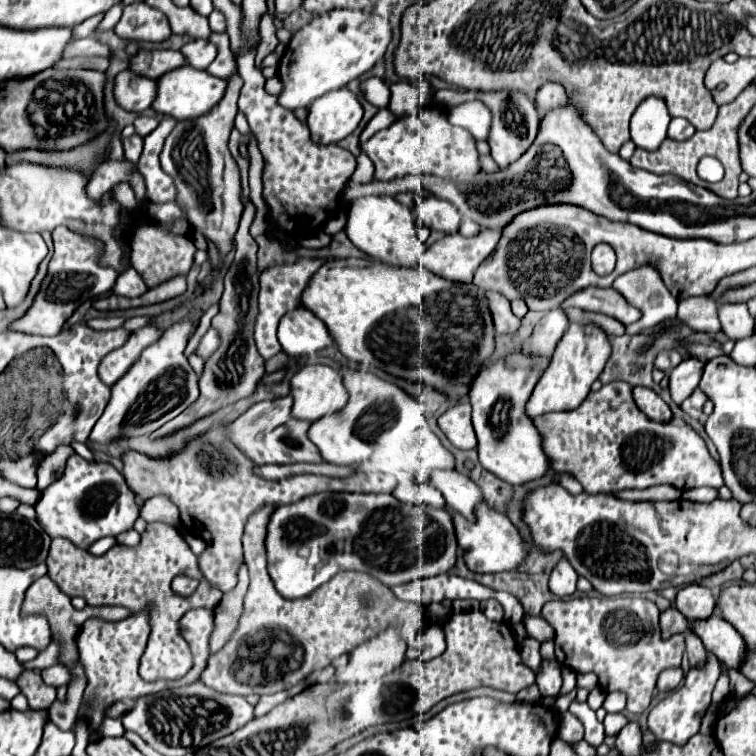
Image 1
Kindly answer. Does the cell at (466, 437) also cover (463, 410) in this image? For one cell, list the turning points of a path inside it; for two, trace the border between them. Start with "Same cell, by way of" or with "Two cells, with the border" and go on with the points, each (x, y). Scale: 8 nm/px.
Same cell, by way of (455, 418)

